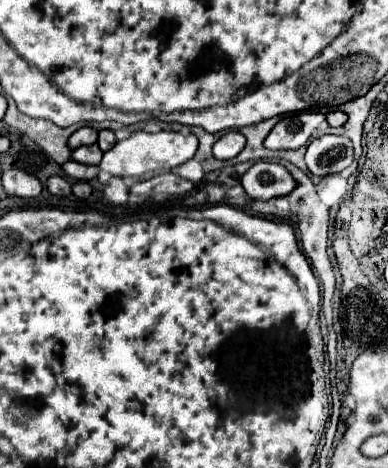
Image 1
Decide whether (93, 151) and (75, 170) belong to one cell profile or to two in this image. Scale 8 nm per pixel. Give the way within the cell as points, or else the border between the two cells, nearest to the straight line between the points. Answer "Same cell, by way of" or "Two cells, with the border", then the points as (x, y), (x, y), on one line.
Two cells, with the border (71, 160), (78, 161), (79, 163), (84, 163), (85, 165), (99, 166)

